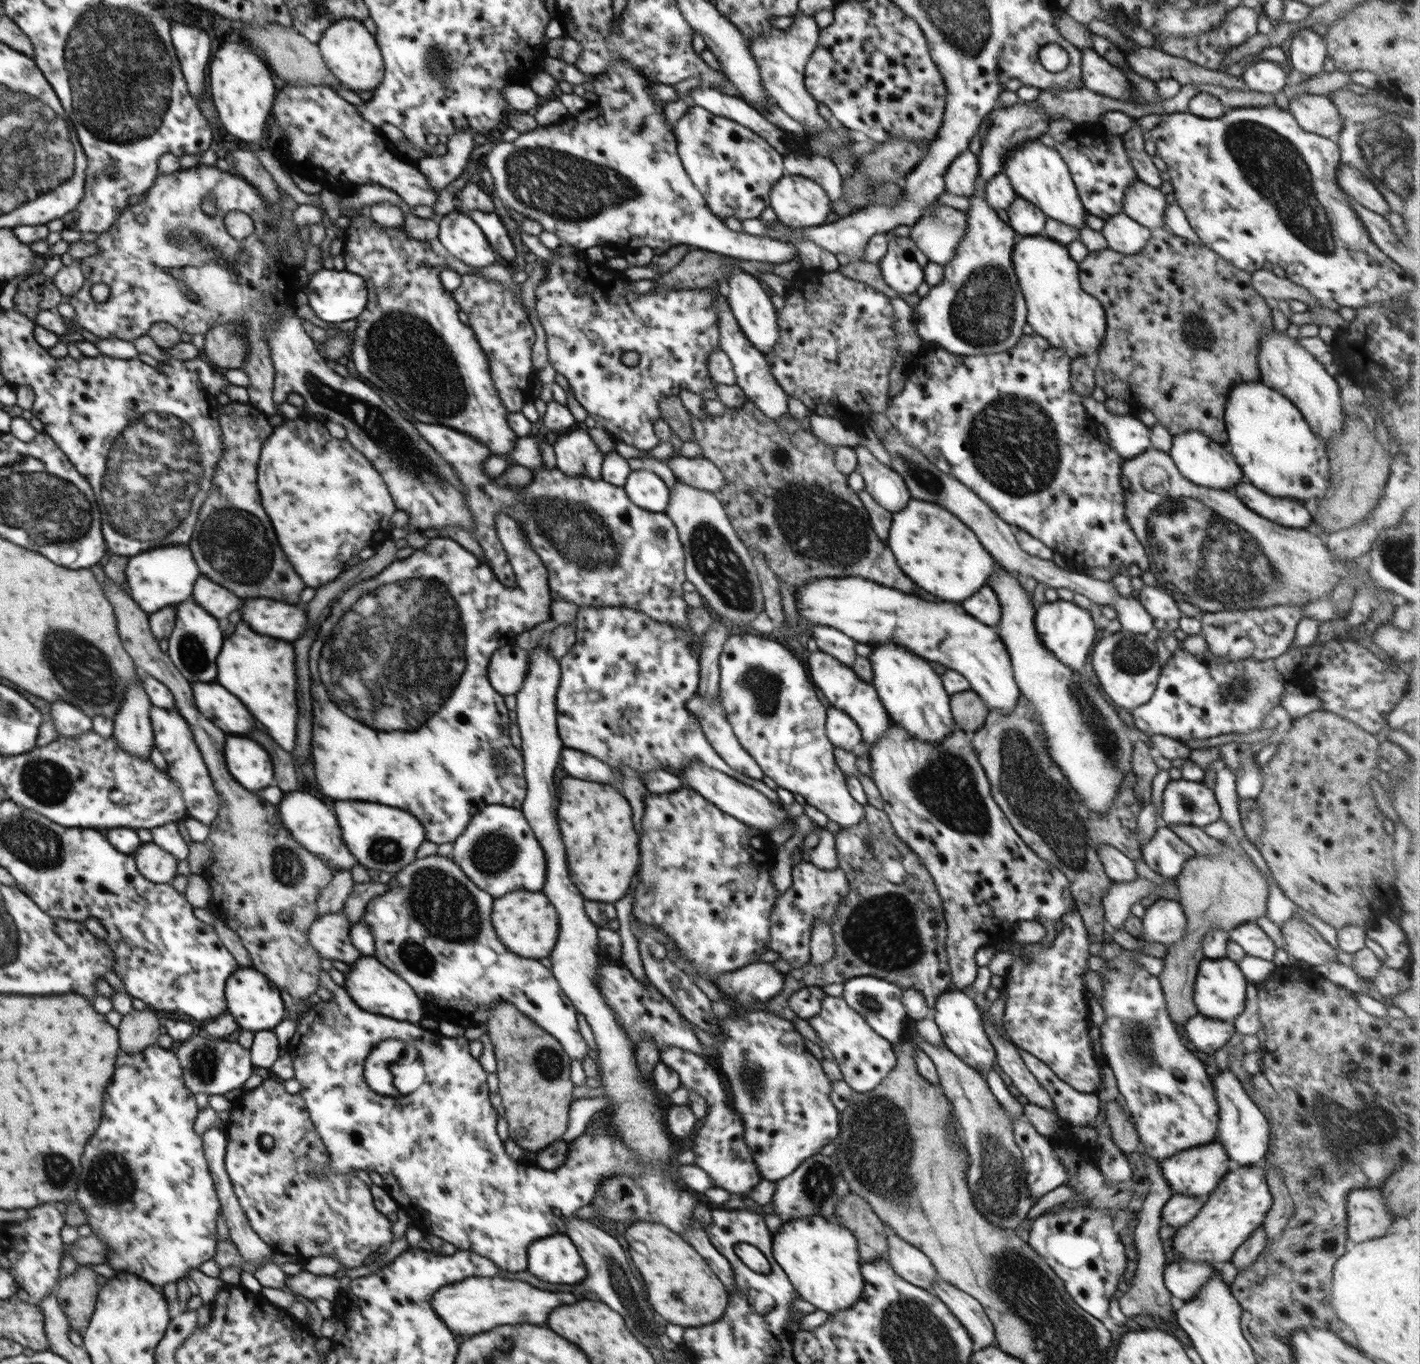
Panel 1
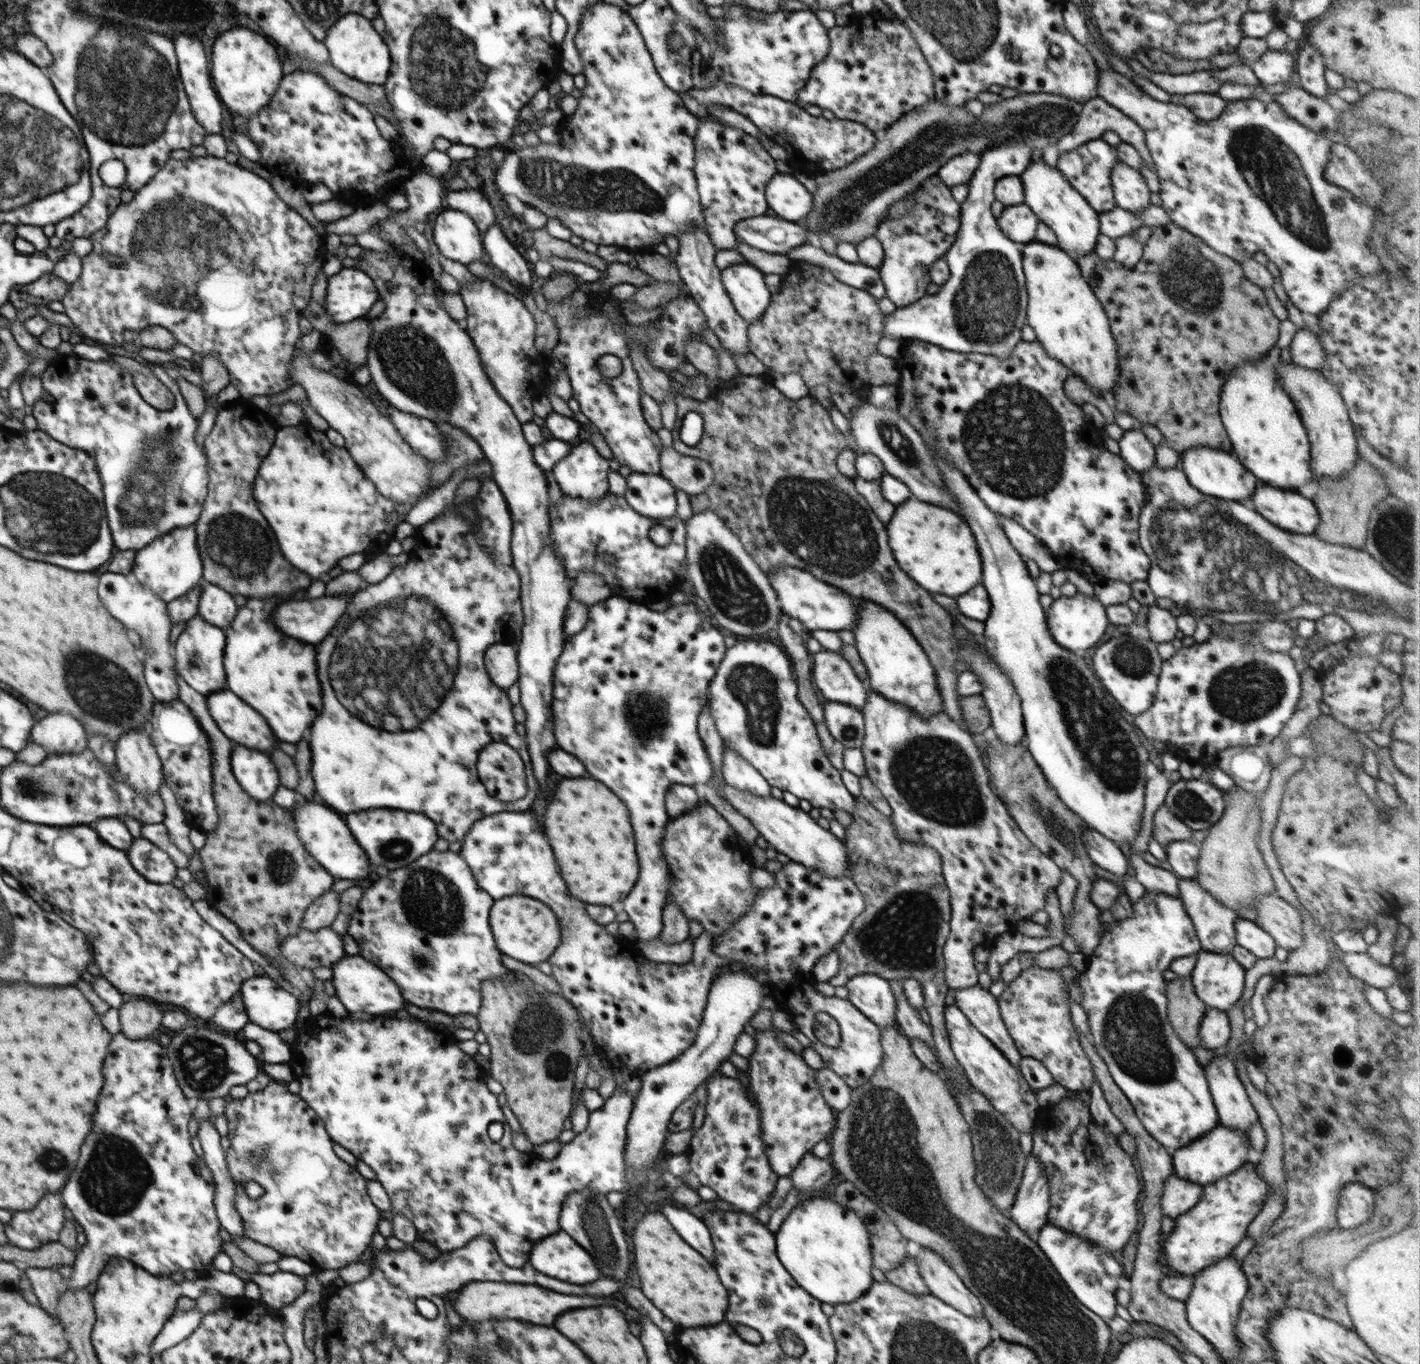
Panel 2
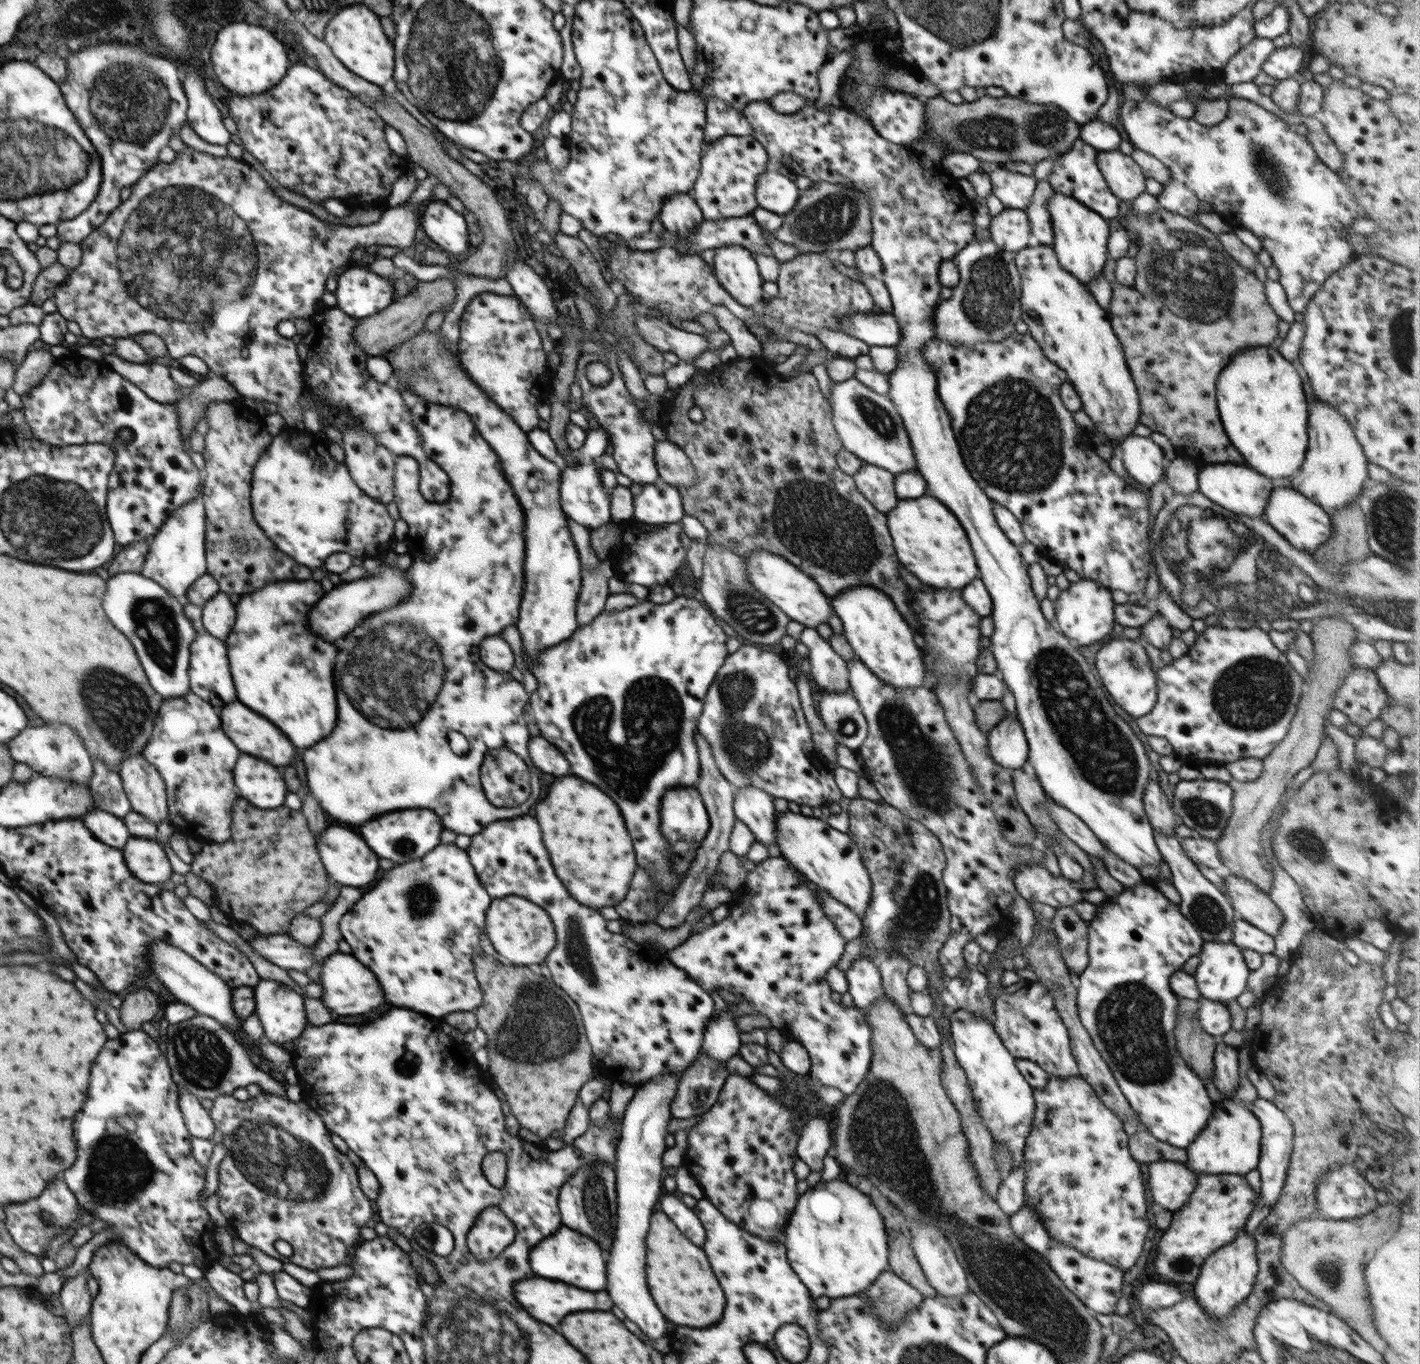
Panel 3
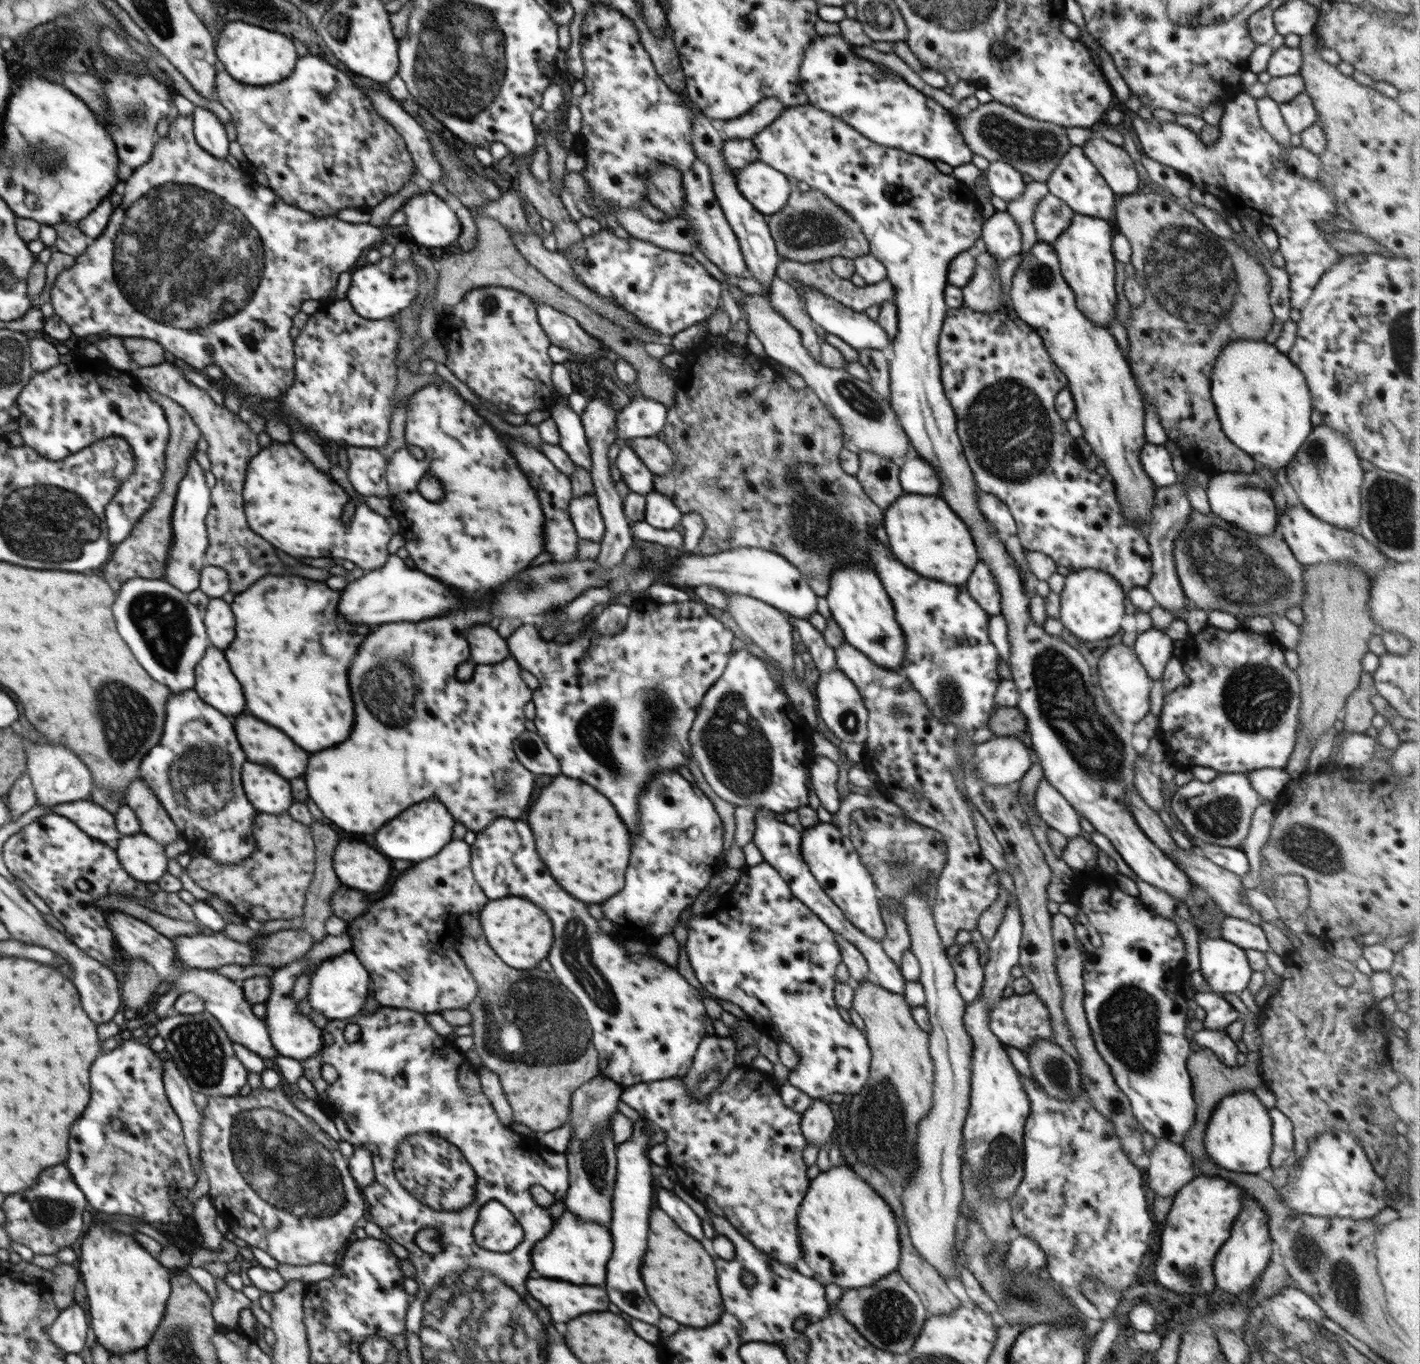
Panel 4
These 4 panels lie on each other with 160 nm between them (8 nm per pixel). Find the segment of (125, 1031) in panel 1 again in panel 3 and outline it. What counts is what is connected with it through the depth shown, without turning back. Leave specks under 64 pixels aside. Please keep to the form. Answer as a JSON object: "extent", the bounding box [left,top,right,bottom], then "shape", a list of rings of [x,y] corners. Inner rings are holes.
{"extent":[120,987,160,1030],"shape":[[[139,987],[132,989],[120,1006],[120,1021],[128,1030],[136,1030],[142,1022],[152,1022],[160,1004],[156,994],[150,989]]]}

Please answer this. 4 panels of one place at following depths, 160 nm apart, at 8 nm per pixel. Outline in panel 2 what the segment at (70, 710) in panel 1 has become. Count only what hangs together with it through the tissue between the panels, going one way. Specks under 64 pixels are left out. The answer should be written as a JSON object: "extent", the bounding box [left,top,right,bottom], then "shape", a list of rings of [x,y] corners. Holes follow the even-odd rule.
{"extent":[29,712,89,758],"shape":[[[52,712],[31,728],[29,741],[39,744],[50,758],[55,754],[80,754],[89,737],[83,724],[71,714]]]}

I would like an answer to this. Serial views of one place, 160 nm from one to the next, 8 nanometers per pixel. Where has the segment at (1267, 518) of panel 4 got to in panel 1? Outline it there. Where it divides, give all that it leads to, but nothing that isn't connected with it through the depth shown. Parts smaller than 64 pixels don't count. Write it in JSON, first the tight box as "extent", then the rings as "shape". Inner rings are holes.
{"extent":[1169,430,1245,492],"shape":[[[1187,430],[1180,434],[1174,434],[1172,438],[1172,448],[1169,455],[1180,474],[1190,482],[1198,486],[1232,492],[1239,482],[1245,480],[1239,464],[1227,446],[1214,442],[1197,430]]]}

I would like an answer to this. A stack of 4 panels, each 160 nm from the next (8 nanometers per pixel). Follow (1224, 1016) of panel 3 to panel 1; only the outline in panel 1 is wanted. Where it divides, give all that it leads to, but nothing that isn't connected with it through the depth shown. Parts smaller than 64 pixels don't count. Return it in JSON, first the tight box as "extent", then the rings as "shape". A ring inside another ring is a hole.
{"extent":[1184,1014,1236,1055],"shape":[[[1198,1014],[1184,1023],[1186,1036],[1196,1046],[1198,1052],[1212,1055],[1228,1044],[1236,1032],[1233,1023],[1210,1019],[1208,1016]]]}

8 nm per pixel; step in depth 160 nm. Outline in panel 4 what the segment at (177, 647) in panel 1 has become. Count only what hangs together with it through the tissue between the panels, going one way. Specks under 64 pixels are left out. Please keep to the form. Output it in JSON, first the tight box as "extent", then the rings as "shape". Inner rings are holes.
{"extent":[193,644,246,716],"shape":[[[212,644],[195,668],[193,689],[206,704],[213,706],[224,716],[238,716],[246,710],[244,692],[234,678],[228,660]]]}

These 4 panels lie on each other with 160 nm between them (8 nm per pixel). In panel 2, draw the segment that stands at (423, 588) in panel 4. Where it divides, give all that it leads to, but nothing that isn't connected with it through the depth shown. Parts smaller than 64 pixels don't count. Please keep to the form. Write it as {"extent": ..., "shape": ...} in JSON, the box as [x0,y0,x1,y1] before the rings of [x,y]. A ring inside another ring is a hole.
{"extent":[274,595,353,644],"shape":[[[353,595],[321,596],[320,598],[282,604],[274,612],[274,624],[288,636],[318,644],[335,628],[349,608]]]}

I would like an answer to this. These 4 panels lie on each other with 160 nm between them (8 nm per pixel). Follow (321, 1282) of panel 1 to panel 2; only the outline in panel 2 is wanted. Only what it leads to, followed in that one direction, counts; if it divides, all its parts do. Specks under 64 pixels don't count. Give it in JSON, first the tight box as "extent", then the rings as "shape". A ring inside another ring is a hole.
{"extent":[251,1271,306,1310],"shape":[[[278,1271],[270,1275],[255,1273],[251,1282],[260,1287],[261,1299],[278,1310],[293,1303],[306,1290],[306,1278],[290,1272]]]}

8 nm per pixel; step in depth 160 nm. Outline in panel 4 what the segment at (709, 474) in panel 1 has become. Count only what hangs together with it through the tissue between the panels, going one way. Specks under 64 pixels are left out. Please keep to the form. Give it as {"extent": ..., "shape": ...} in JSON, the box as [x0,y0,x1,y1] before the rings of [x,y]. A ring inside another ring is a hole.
{"extent":[616,436,676,475],"shape":[[[657,436],[616,440],[617,444],[630,447],[643,463],[655,474],[663,475],[675,467],[676,456],[671,448]]]}

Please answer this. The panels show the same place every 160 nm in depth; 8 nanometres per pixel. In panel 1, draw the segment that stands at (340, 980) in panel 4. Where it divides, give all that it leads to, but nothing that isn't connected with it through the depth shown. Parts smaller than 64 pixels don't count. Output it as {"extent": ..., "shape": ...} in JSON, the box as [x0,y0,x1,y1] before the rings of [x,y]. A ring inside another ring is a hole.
{"extent":[343,956,427,1024],"shape":[[[361,956],[349,965],[348,972],[344,974],[345,982],[343,987],[350,995],[350,999],[354,1000],[362,1010],[366,1010],[371,1014],[390,1016],[394,1020],[404,1020],[404,1022],[408,1023],[418,1024],[418,1020],[424,1018],[425,1009],[427,1008],[423,1002],[420,1002],[414,989],[395,972],[386,968],[386,965],[383,965],[375,956]]]}

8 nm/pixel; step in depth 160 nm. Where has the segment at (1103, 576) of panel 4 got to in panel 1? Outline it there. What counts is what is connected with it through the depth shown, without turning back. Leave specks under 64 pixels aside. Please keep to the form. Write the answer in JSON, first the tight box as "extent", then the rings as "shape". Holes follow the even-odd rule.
{"extent":[1035,599,1097,672],"shape":[[[1062,599],[1037,606],[1035,611],[1035,627],[1038,636],[1042,639],[1042,644],[1045,644],[1046,650],[1054,658],[1058,658],[1074,672],[1082,672],[1082,666],[1086,664],[1086,660],[1089,659],[1088,654],[1092,653],[1095,645],[1097,629],[1090,614],[1090,610]]]}

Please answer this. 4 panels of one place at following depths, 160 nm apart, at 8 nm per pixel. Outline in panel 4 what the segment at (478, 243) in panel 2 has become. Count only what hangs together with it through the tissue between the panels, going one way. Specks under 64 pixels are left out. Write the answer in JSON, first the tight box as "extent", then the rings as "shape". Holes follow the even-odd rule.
{"extent":[401,191,462,255],"shape":[[[432,191],[406,199],[401,211],[406,217],[405,224],[411,238],[430,248],[436,255],[455,245],[460,236],[462,227],[457,214],[446,200]]]}

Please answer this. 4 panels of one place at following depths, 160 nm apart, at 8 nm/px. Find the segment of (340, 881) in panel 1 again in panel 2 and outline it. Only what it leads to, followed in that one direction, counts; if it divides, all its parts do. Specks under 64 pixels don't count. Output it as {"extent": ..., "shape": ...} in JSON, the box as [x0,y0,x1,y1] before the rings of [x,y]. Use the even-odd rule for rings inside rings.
{"extent":[301,890,340,932],"shape":[[[332,890],[321,894],[305,910],[301,920],[301,928],[316,932],[330,926],[340,910],[339,894]]]}

